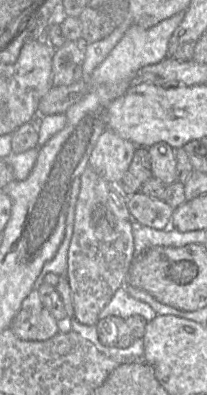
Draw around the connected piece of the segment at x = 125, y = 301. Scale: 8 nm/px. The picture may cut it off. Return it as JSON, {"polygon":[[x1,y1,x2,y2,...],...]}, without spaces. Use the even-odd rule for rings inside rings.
{"polygon":[[121,286,113,295,110,302,99,313,99,319,108,316,117,316,124,319,132,315,143,316,148,322,158,315,147,303,139,301,128,294,124,286]]}

